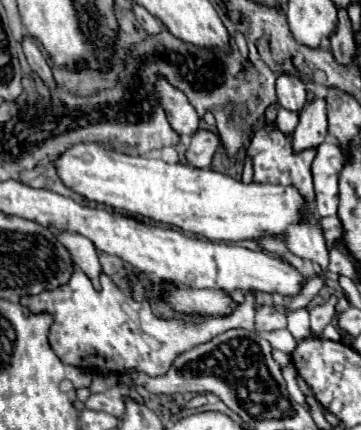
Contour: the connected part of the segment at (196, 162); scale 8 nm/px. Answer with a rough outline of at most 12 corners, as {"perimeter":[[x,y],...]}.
{"perimeter":[[200,130],[186,152],[190,166],[206,168],[212,162],[220,136]]}

